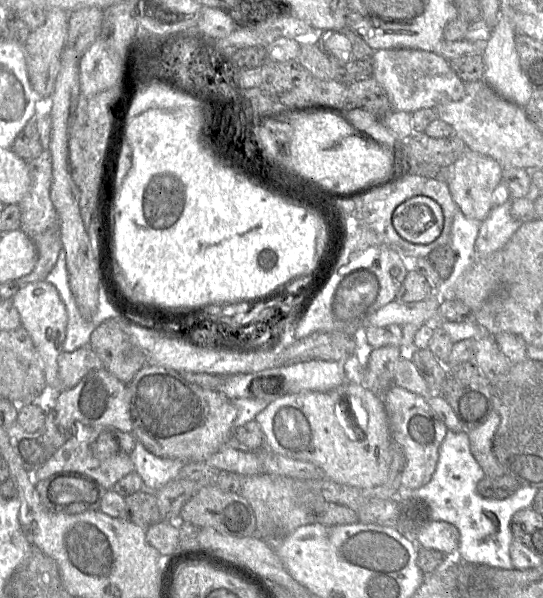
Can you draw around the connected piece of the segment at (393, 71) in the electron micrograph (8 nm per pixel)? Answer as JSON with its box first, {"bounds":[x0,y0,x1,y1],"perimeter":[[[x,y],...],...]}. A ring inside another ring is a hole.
{"bounds":[373,49,465,113],"perimeter":[[[379,49],[373,54],[373,78],[385,90],[394,111],[413,113],[423,108],[434,108],[440,103],[459,101],[465,94],[465,83],[450,68],[448,60],[435,52],[420,49]]]}

